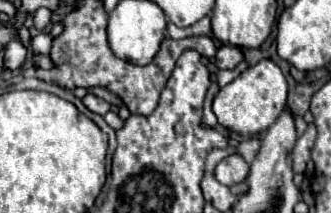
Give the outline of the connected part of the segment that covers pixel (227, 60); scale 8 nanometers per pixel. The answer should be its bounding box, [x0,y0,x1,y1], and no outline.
[215,45,243,69]

